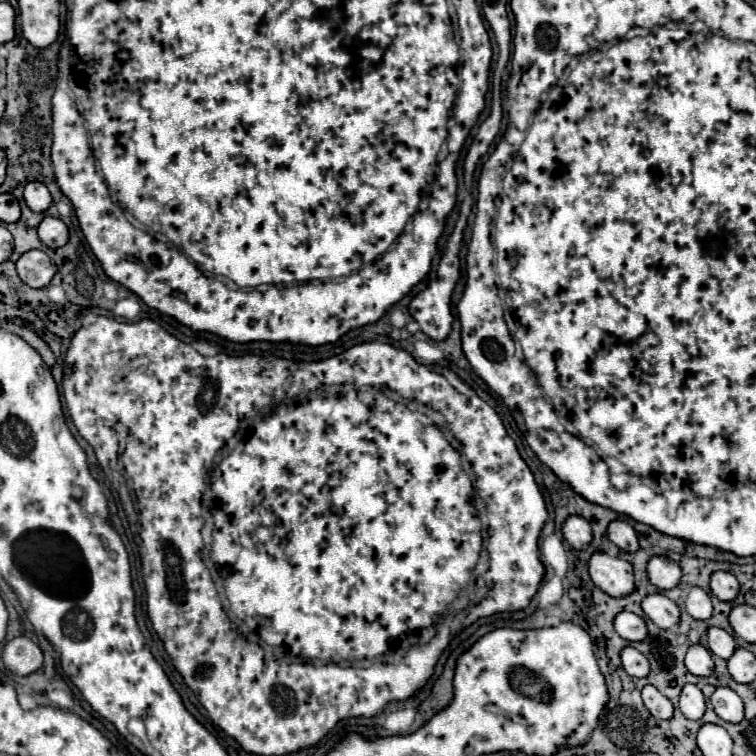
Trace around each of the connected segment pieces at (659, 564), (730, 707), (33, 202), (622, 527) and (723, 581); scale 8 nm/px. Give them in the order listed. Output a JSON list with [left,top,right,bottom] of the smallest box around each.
[[648,556,682,590],[710,688,744,724],[24,182,52,212],[608,520,640,552],[710,572,740,602]]

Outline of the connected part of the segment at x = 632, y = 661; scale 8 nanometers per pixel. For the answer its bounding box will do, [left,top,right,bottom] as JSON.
[622,646,650,678]

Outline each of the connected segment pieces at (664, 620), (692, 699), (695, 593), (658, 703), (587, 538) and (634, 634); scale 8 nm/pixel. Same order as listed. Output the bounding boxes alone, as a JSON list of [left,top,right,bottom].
[[642,594,680,630],[678,684,706,720],[686,588,712,620],[642,684,674,720],[562,516,592,550],[614,612,648,642]]

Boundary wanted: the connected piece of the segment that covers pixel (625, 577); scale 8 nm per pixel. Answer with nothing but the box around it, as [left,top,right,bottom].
[588,552,634,598]

